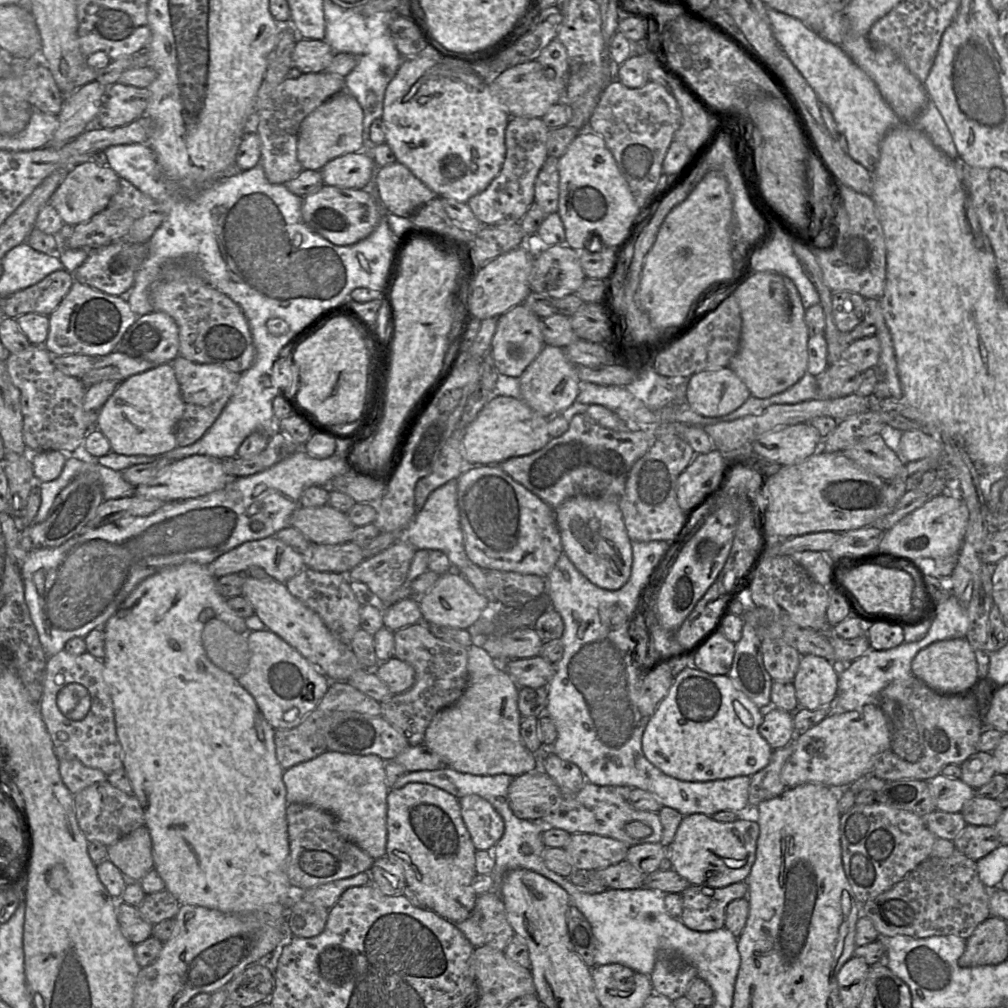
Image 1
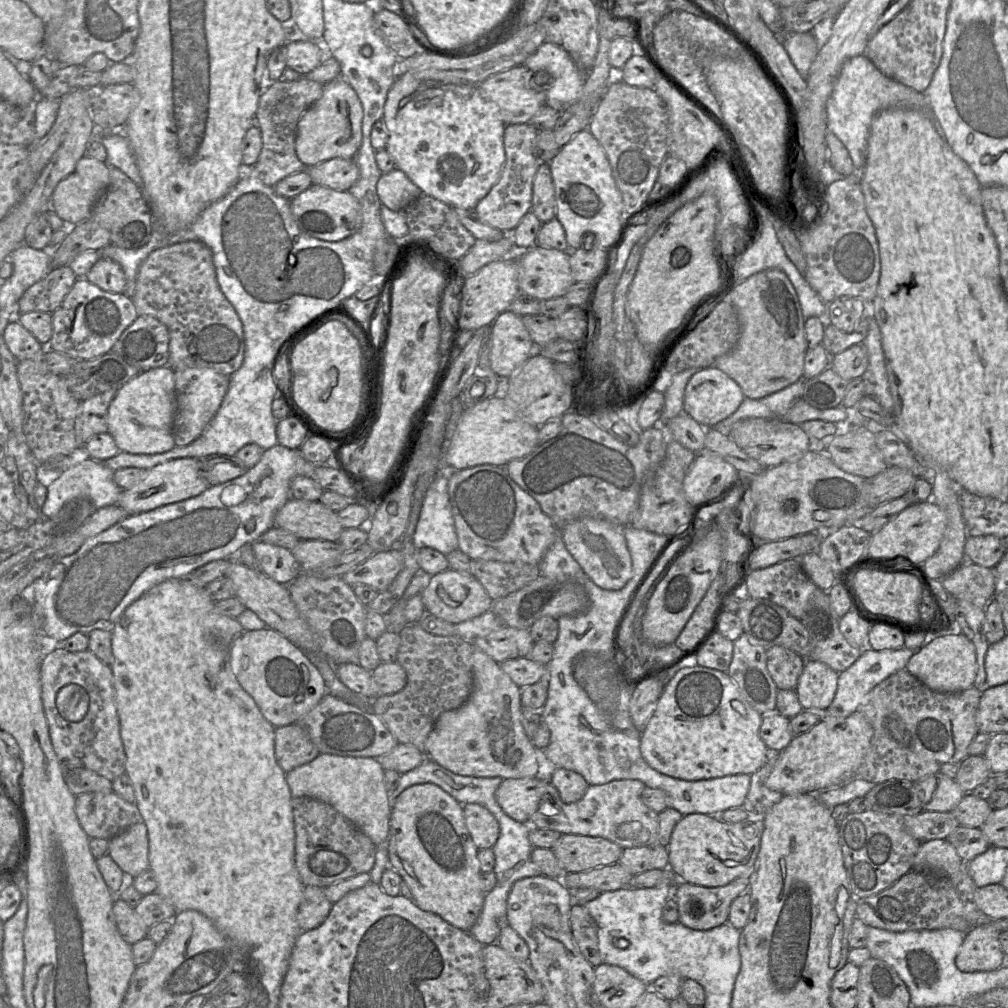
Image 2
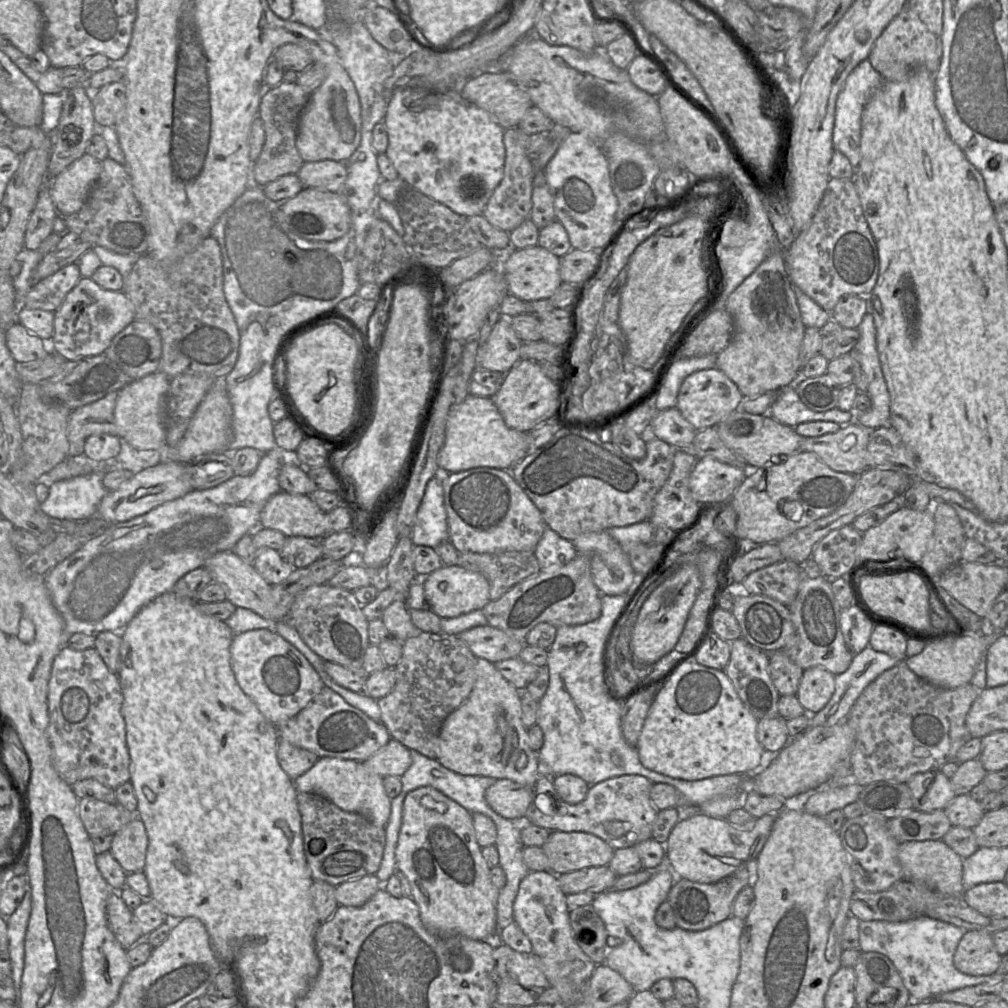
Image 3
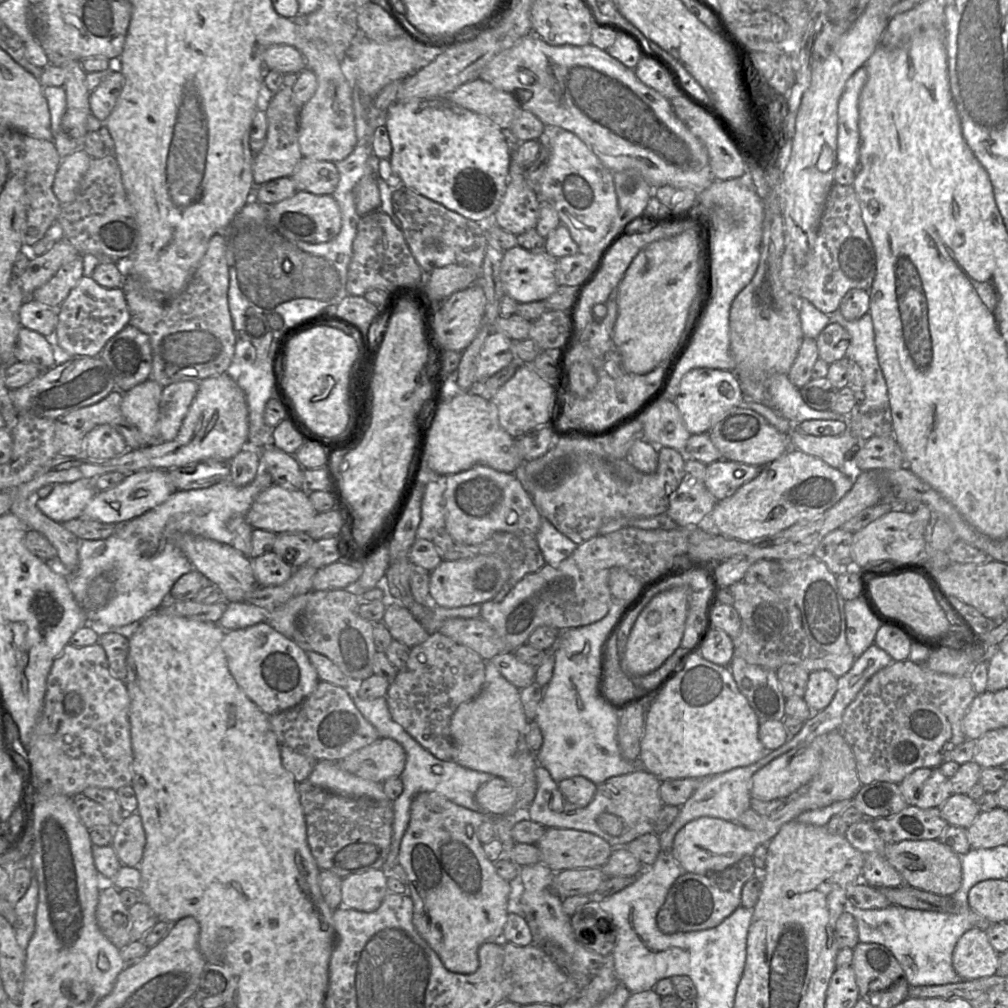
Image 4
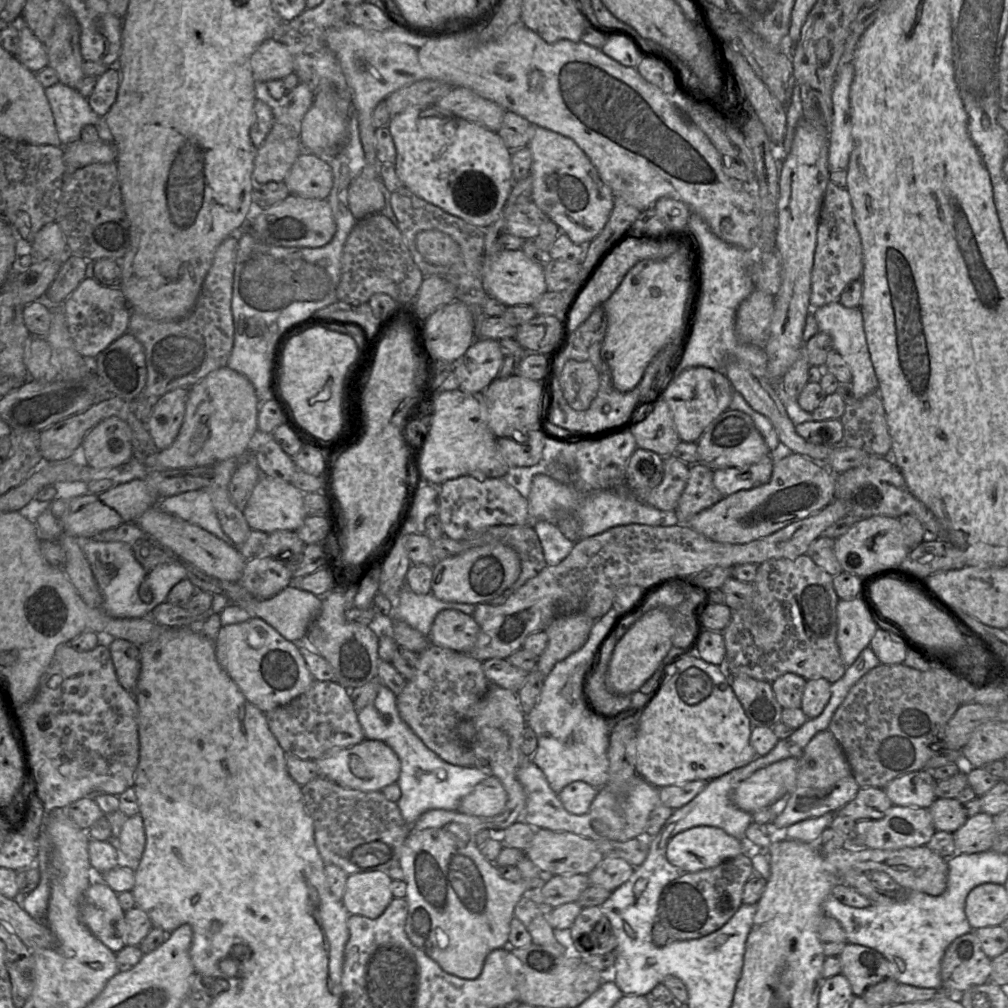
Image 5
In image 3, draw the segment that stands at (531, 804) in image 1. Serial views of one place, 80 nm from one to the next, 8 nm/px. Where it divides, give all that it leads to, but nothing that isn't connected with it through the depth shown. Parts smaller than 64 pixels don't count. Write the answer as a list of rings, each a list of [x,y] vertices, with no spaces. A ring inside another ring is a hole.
[[[498,779],[485,791],[488,806],[500,816],[518,820],[526,816],[533,801],[534,788],[508,779]]]

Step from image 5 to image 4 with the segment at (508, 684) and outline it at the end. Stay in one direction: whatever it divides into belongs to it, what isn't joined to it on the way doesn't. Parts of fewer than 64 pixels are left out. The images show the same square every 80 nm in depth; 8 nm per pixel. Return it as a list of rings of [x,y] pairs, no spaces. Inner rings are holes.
[[[513,652],[499,654],[490,662],[501,676],[518,690],[528,687],[535,681],[536,669],[519,661]]]

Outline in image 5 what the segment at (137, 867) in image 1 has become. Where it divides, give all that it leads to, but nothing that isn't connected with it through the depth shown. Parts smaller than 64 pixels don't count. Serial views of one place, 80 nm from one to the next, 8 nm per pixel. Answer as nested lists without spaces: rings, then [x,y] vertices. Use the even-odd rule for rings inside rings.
[[[140,814],[128,817],[115,841],[121,856],[140,860],[146,844],[143,819]]]

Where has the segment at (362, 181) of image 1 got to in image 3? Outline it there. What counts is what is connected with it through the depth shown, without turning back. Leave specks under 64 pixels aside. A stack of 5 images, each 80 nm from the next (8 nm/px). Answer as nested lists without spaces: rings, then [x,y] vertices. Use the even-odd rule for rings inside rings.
[[[321,160],[303,162],[296,175],[299,177],[304,188],[312,187],[337,192],[344,184],[347,174],[345,162]]]

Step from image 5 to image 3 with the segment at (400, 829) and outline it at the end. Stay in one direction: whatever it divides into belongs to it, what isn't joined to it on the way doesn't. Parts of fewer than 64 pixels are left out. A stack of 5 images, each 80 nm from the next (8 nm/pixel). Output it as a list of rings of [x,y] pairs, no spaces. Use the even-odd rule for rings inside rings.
[[[298,792],[297,803],[301,814],[304,854],[314,880],[322,880],[337,887],[344,882],[377,873],[386,841],[385,828],[375,826],[361,814],[343,811],[316,793]]]

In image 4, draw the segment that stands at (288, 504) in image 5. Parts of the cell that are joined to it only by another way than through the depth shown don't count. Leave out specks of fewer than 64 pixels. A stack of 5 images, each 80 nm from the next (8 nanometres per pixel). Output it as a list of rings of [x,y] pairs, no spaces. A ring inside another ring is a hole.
[[[273,484],[256,497],[246,520],[254,529],[275,534],[307,532],[317,514],[307,492]]]

